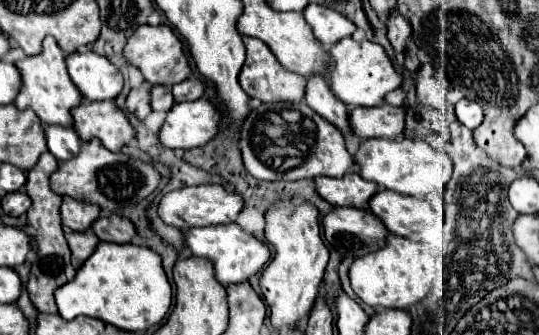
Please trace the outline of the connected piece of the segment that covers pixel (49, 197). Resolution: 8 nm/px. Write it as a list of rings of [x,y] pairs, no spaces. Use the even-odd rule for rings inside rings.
[[[51,152],[41,154],[39,162],[29,170],[27,174],[27,184],[25,190],[29,194],[29,198],[33,200],[33,206],[27,212],[27,224],[33,226],[37,230],[35,234],[35,242],[37,242],[37,260],[31,266],[29,272],[29,280],[27,280],[27,292],[31,302],[35,304],[35,308],[39,312],[57,312],[55,300],[53,300],[53,292],[55,288],[59,288],[61,284],[69,282],[75,278],[75,268],[71,266],[71,250],[65,242],[63,236],[63,228],[61,228],[61,216],[59,216],[59,206],[61,206],[61,196],[55,194],[49,188],[49,176],[57,170],[59,162],[53,158]]]

